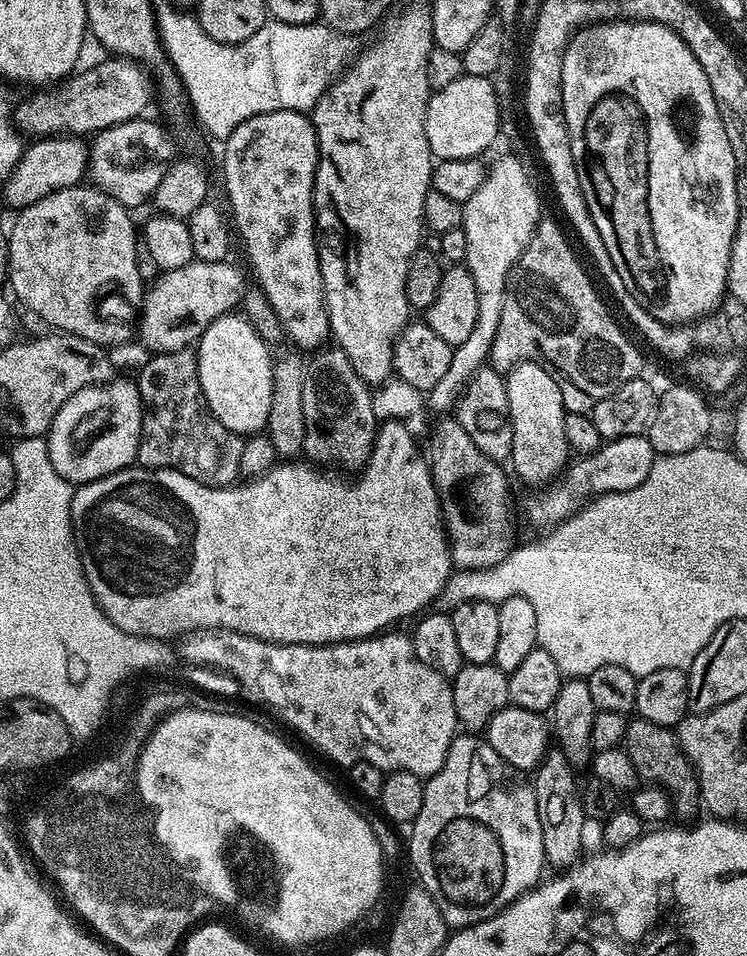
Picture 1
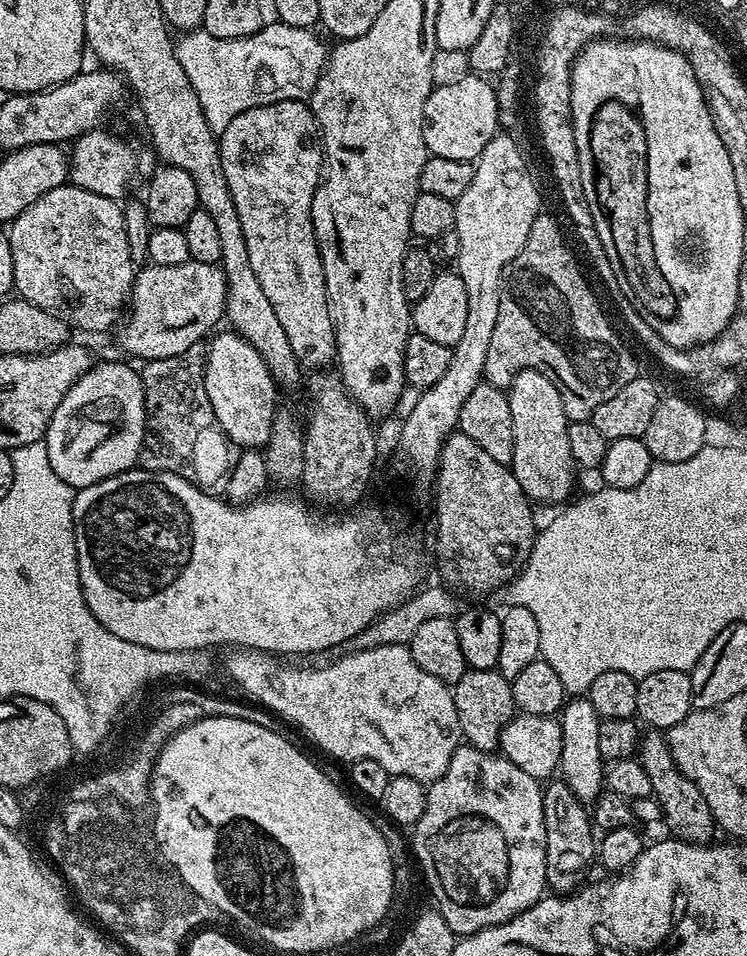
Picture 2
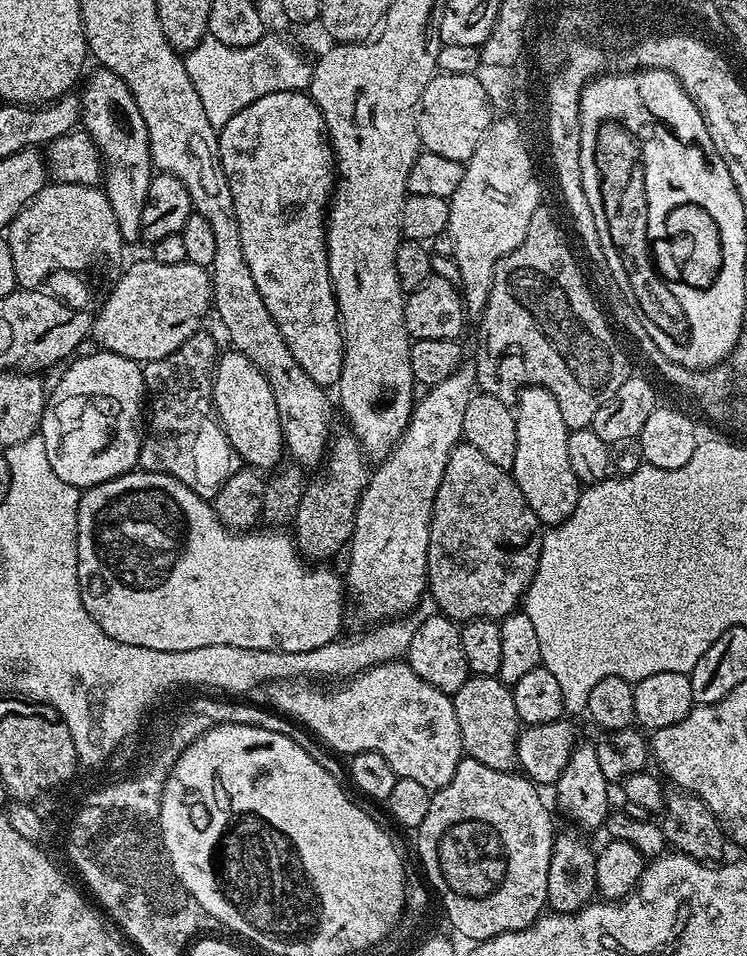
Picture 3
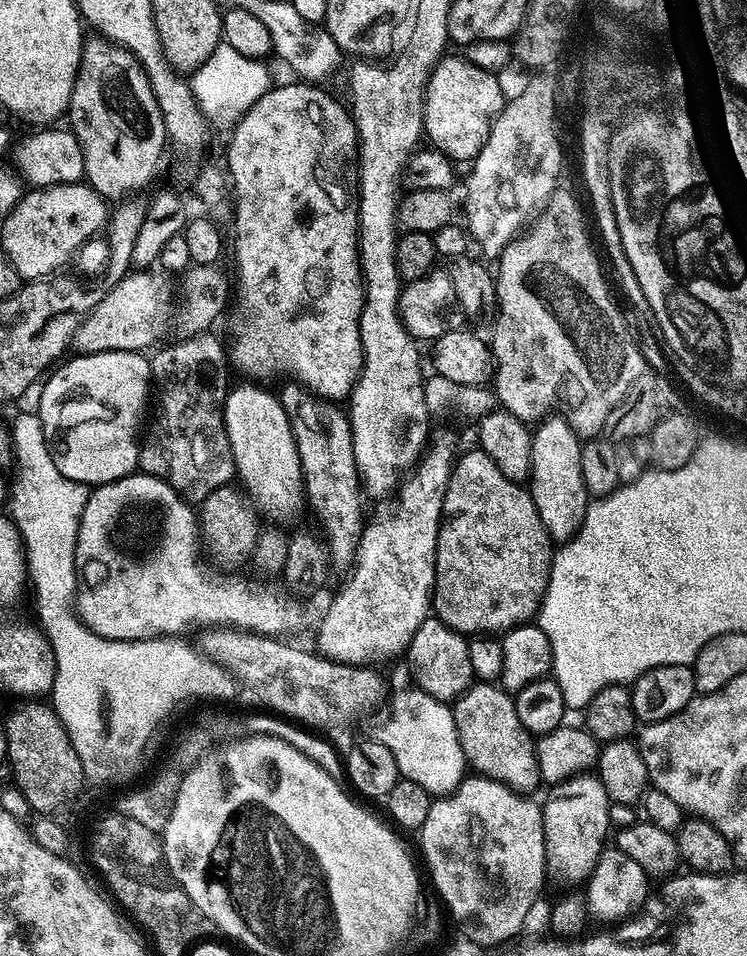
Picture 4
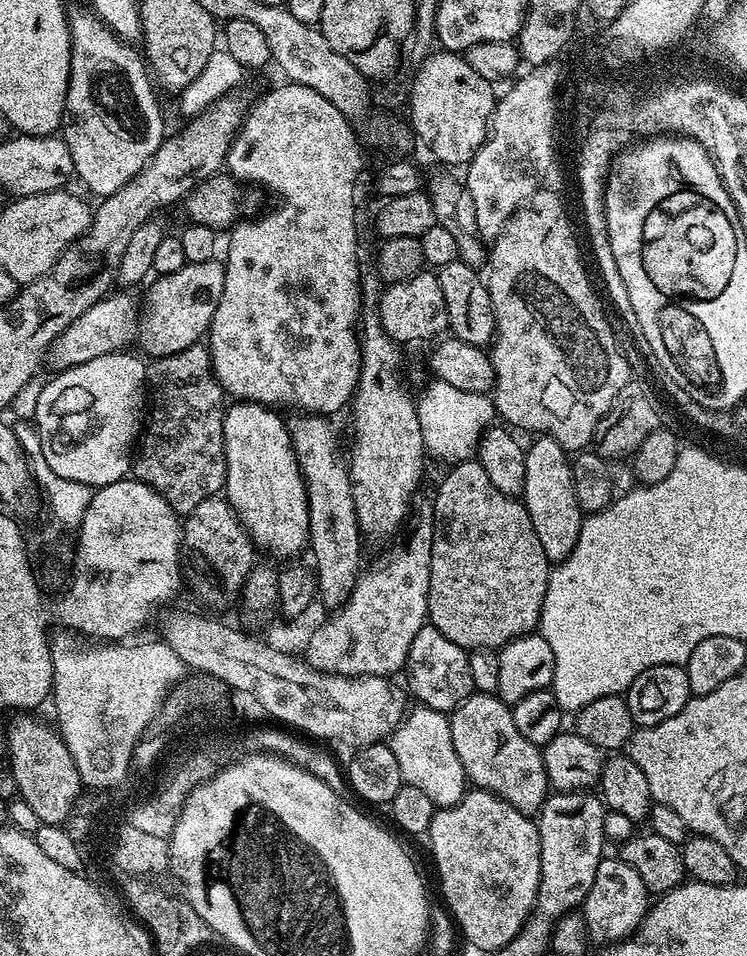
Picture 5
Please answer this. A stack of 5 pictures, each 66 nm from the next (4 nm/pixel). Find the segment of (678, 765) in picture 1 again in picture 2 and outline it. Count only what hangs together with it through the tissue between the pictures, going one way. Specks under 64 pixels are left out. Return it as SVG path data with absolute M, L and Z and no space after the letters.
M648 730L645 733L638 740L638 759L642 770L646 770L650 778L652 796L660 804L663 827L668 827L675 839L685 840L688 844L709 843L715 837L712 835L718 832L718 825L706 798L702 798L702 790L698 790L698 786L694 786L694 782L690 782L682 770L678 770L670 754L667 735L660 730Z

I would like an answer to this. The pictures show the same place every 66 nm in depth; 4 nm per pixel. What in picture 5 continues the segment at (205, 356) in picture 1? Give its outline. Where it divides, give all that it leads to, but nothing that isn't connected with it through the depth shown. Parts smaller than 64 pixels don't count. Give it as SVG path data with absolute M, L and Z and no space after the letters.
M236 402L225 411L224 414L224 453L226 454L226 478L224 479L223 495L228 501L228 505L236 511L236 517L243 522L245 530L252 537L253 545L257 549L265 548L268 552L273 552L276 556L292 556L295 552L305 551L310 540L308 531L308 495L304 489L304 476L300 472L300 463L296 460L296 452L292 449L292 435L288 433L288 425L285 417L280 417L279 411L273 410L266 404L253 404L251 402Z

